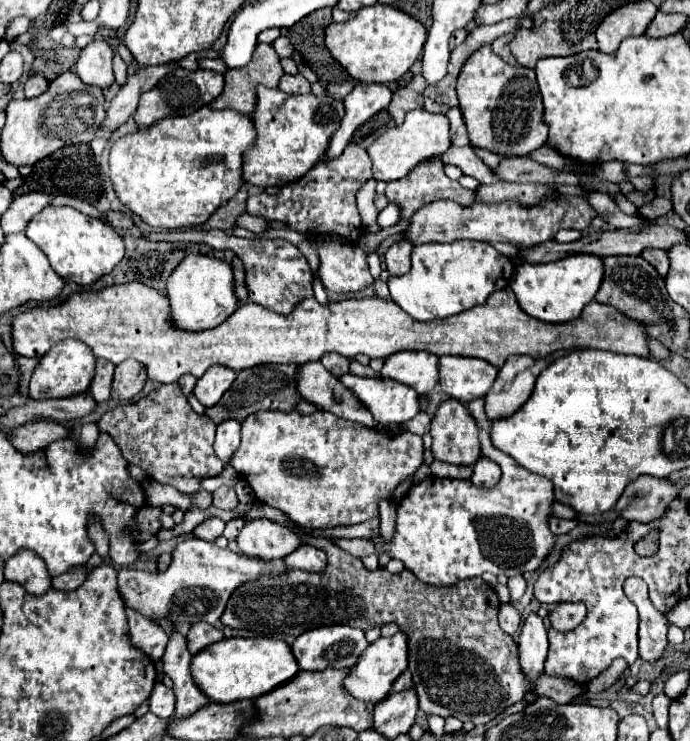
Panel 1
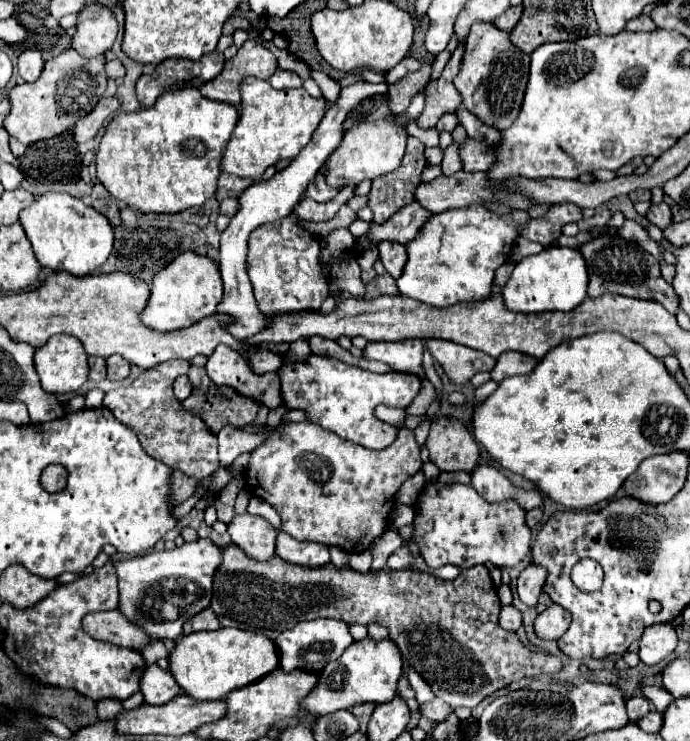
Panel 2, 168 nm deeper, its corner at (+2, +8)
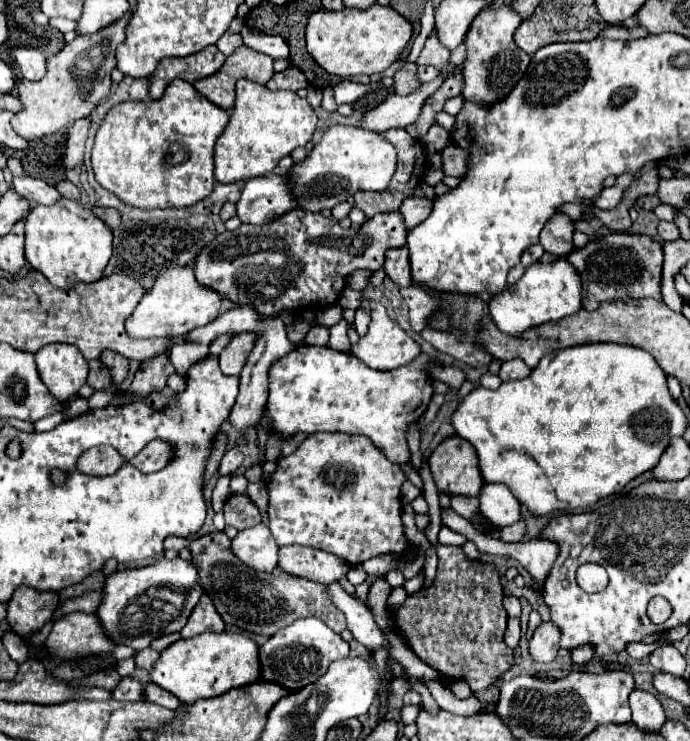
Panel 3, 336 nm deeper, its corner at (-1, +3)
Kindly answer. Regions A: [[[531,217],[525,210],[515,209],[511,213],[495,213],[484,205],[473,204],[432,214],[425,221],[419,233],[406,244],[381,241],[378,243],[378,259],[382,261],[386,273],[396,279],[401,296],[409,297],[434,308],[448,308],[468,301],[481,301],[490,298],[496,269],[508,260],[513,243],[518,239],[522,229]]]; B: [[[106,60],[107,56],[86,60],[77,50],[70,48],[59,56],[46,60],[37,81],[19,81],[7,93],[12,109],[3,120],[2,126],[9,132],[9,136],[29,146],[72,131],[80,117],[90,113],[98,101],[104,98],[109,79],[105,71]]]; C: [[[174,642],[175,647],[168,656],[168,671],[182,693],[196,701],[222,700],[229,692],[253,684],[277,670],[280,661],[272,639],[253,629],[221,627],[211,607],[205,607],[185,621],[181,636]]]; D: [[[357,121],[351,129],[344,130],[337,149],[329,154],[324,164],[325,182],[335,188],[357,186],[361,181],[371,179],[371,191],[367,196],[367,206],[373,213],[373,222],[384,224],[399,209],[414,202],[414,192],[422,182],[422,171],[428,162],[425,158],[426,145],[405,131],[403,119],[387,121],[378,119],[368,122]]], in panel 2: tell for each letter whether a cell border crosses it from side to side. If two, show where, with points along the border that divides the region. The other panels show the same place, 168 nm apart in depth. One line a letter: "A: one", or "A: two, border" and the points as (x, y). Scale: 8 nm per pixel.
A: two, border (405, 244), (406, 262), (396, 280)
B: one
C: two, border (220, 626), (215, 630), (198, 630), (182, 634)
D: two, border (408, 136), (400, 163), (390, 172), (379, 176), (373, 181)

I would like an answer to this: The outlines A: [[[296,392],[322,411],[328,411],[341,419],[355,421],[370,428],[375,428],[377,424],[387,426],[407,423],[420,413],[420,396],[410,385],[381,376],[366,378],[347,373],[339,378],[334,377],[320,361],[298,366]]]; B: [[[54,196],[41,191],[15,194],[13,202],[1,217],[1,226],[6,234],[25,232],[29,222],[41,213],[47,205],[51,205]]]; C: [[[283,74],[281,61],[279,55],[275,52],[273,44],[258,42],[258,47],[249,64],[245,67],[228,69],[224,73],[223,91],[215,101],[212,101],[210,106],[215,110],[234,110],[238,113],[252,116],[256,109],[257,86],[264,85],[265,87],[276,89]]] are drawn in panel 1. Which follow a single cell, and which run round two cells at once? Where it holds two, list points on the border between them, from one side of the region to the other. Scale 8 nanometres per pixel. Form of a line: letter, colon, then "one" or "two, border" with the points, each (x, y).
A: two, border (339, 378), (370, 412), (376, 424)
B: one
C: one

